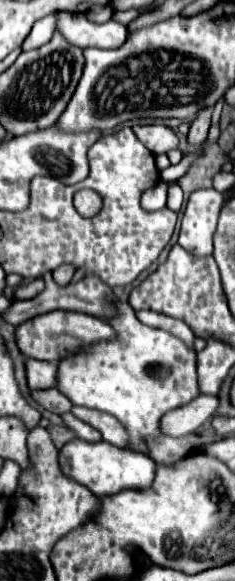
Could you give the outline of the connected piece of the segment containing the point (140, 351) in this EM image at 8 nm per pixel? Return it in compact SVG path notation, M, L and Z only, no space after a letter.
M114 296L112 304L116 312L106 322L116 332L114 340L90 344L90 348L78 352L74 360L62 360L62 364L58 364L56 388L76 406L116 416L130 432L134 450L146 454L148 448L144 438L160 436L160 418L168 410L188 404L200 394L196 380L196 352L188 350L176 336L142 324L128 302Z

